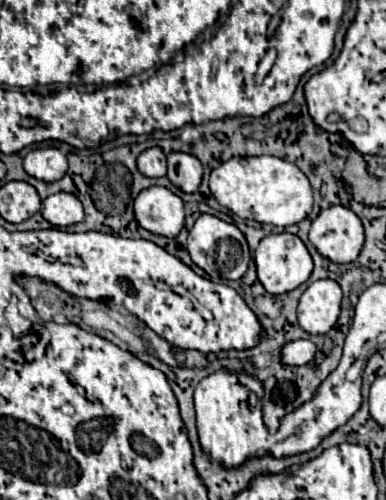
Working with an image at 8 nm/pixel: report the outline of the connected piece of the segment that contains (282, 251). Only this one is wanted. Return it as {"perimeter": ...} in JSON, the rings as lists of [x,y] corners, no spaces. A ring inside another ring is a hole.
{"perimeter":[[[287,232],[265,236],[255,250],[255,264],[257,264],[259,282],[273,296],[295,290],[311,276],[311,270],[313,270],[313,258],[309,250],[305,248],[305,244],[301,242],[301,238],[295,234],[287,234]]]}

